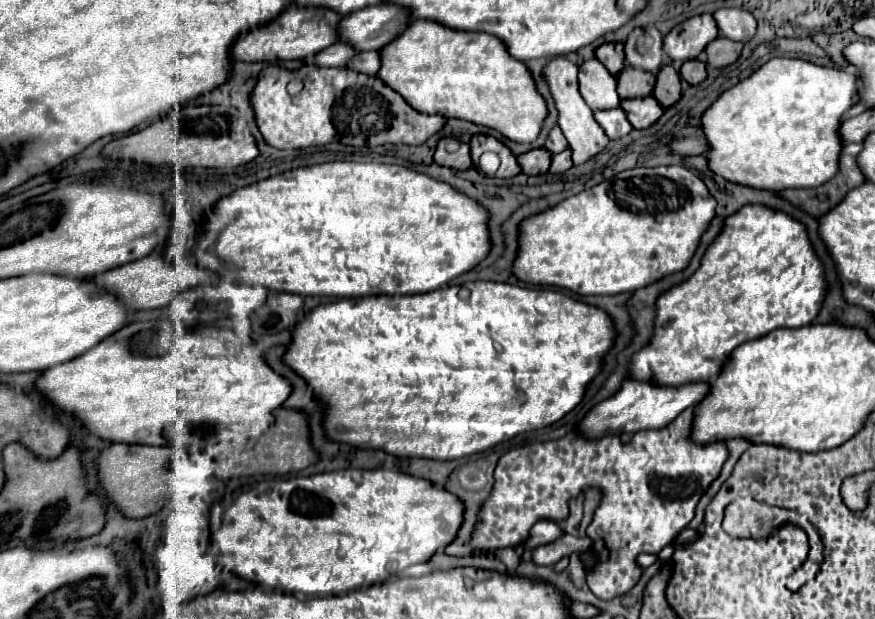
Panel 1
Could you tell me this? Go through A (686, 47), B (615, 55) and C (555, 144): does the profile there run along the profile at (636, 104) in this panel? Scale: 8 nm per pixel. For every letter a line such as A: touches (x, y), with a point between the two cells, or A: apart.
A: apart
B: apart
C: apart

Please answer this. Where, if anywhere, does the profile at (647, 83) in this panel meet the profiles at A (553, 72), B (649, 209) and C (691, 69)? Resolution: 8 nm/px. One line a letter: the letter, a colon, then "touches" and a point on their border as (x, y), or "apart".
A: apart
B: apart
C: apart

